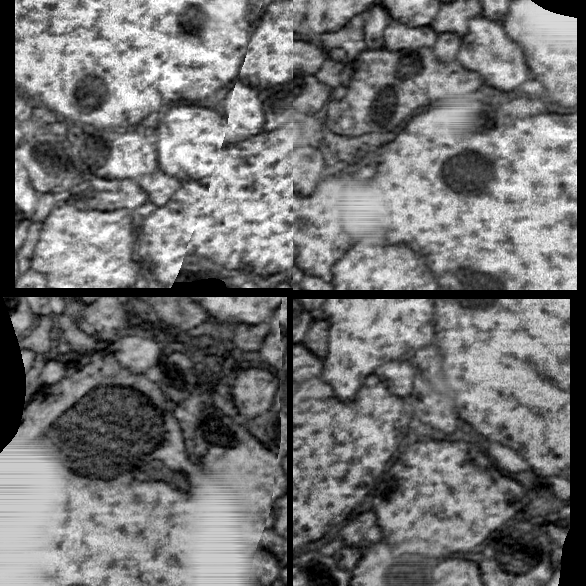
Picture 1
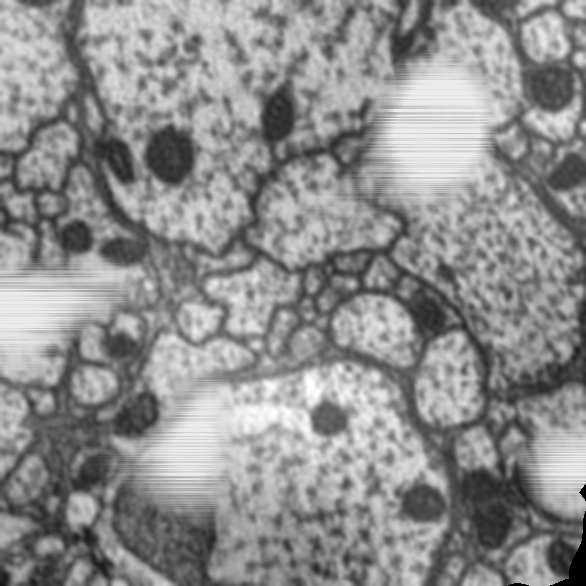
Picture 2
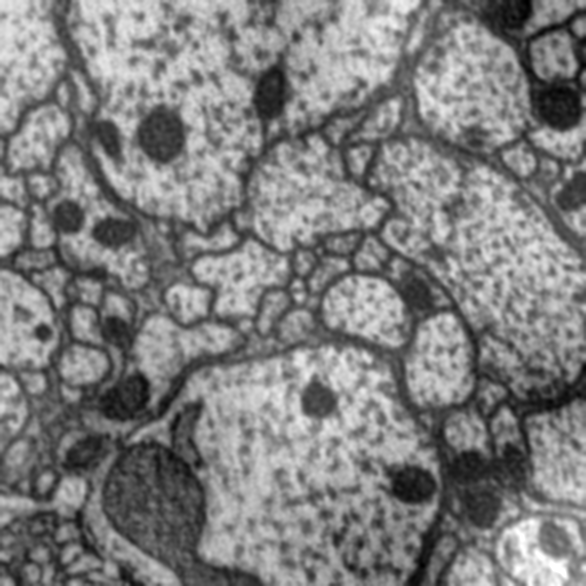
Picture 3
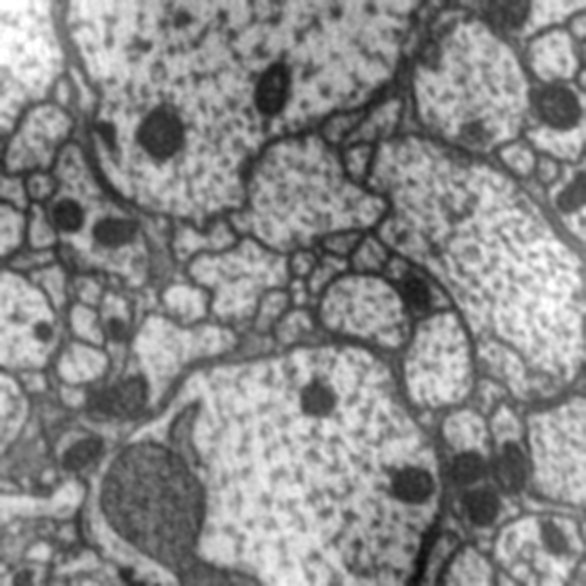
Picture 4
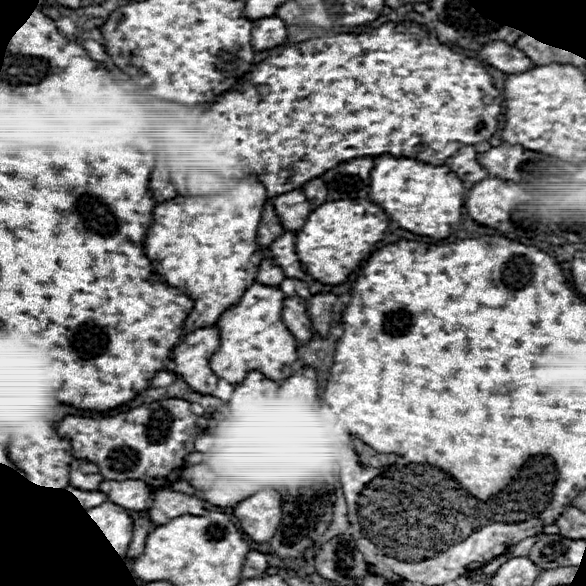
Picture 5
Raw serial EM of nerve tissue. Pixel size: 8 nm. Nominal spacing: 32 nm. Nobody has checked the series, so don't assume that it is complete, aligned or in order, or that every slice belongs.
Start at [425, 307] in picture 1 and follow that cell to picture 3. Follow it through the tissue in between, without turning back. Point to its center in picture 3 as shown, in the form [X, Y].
[298, 191]

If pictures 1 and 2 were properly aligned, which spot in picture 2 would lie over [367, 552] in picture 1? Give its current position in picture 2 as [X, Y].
[533, 131]

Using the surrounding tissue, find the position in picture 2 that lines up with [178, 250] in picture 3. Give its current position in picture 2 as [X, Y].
[187, 269]

